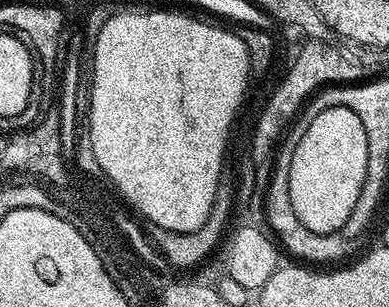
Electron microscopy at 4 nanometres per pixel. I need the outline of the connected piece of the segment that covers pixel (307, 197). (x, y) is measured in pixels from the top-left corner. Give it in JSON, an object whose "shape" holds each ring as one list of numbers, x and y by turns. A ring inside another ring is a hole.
{"shape":[[326,109,299,137,289,166,289,192,295,217,315,233,338,231,349,220,367,177,367,129,351,109]]}

